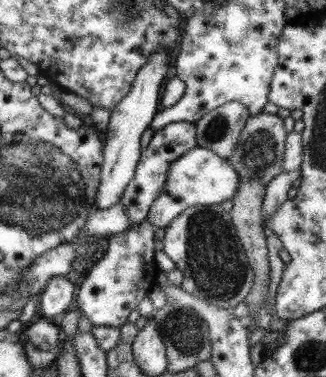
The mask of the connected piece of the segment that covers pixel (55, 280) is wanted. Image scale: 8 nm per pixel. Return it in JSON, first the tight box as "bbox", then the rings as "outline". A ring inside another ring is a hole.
{"bbox":[39,276,77,320],"outline":[[[53,276],[42,290],[39,310],[47,320],[65,314],[74,305],[73,293],[77,285],[71,284],[66,276]]]}

